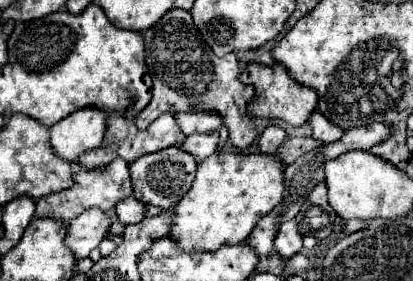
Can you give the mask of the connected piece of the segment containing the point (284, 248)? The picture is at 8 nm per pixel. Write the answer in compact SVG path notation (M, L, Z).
M287 221L287 223L281 225L281 229L275 237L275 247L277 247L279 255L285 255L285 259L289 259L289 257L293 257L295 253L301 251L303 237L301 237L295 221Z

